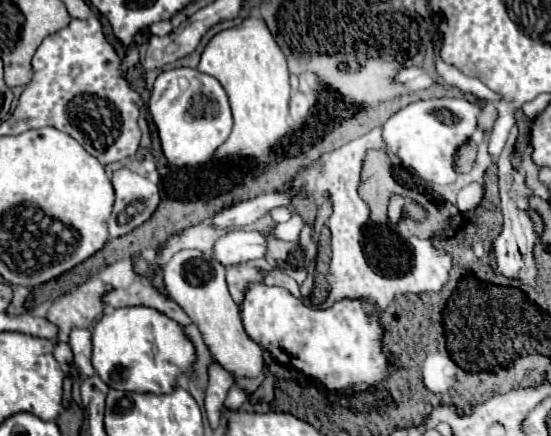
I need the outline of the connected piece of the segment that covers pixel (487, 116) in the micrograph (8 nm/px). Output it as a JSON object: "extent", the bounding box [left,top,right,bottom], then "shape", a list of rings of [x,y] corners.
{"extent":[480,102,496,130],"shape":[[[488,102],[482,106],[482,116],[480,116],[480,128],[482,130],[492,130],[492,124],[494,124],[494,118],[496,118],[496,112],[494,112],[494,106]]]}

